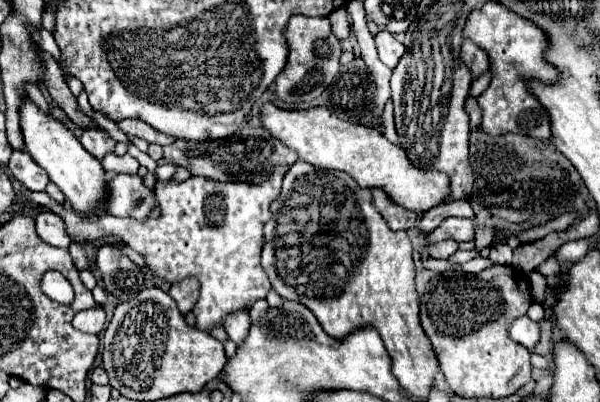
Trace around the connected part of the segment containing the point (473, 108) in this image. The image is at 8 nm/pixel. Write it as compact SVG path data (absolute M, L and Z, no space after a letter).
M468 96L465 102L465 110L469 115L471 130L474 130L481 123L482 113L475 97Z

